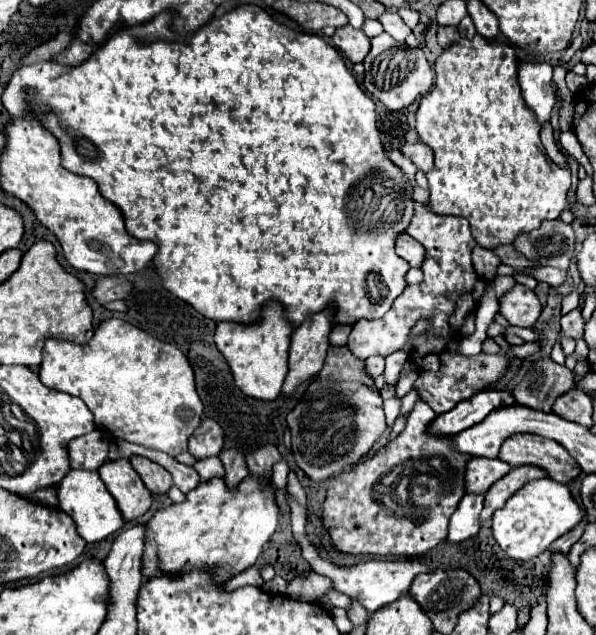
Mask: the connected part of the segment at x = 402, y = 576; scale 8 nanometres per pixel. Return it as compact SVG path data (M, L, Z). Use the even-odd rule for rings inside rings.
M300 542L300 550L302 550L302 556L306 558L306 562L310 564L312 572L332 578L334 580L334 590L340 590L340 592L344 592L348 596L358 598L364 604L364 608L368 610L368 614L376 612L378 608L394 602L398 596L406 594L410 584L412 584L412 580L418 574L432 572L426 564L422 564L422 562L408 562L408 560L370 560L370 562L360 562L360 564L350 566L350 568L340 568L340 566L330 564L326 558L318 556L318 550L310 542L308 544Z

